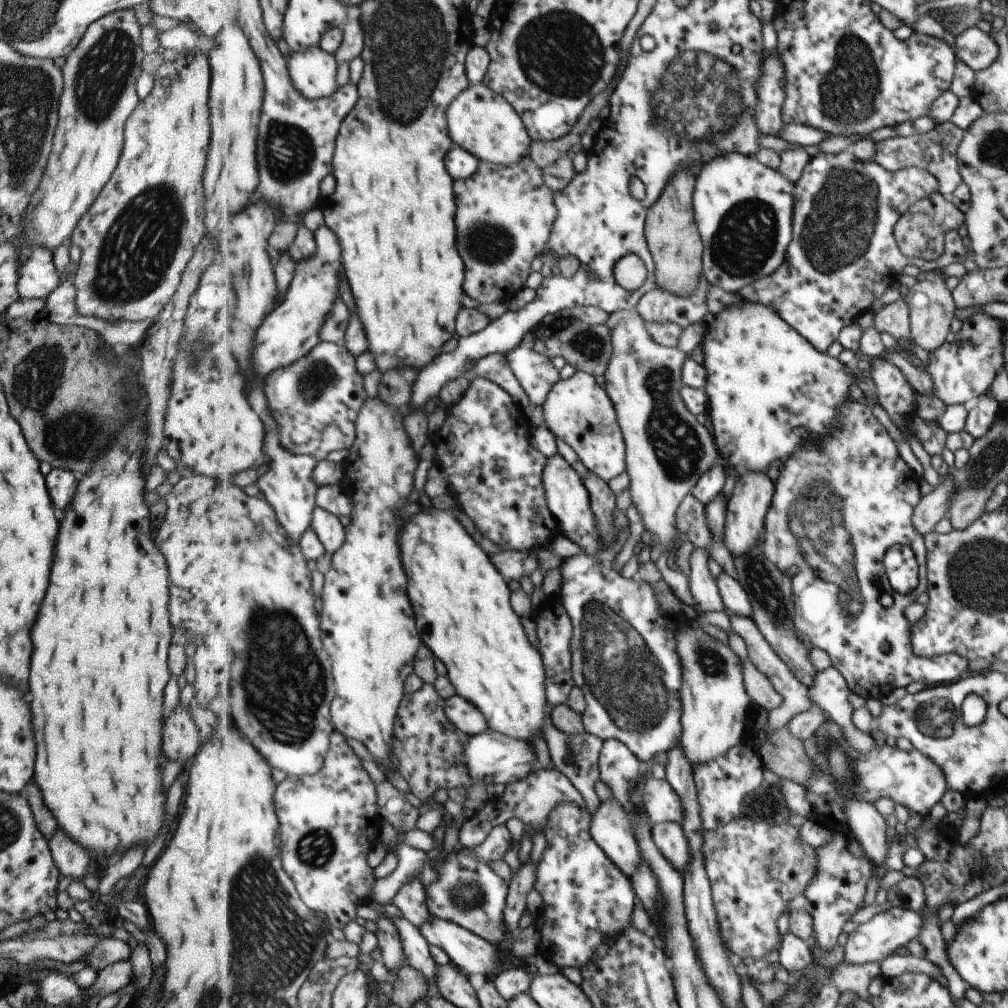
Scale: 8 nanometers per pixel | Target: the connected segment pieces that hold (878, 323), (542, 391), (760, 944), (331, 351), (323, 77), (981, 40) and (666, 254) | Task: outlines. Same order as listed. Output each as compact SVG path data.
M899 299L887 304L875 315L875 326L881 334L887 333L894 339L906 338L909 340L908 308L904 300Z
M525 346L513 349L507 358L529 398L536 405L545 404L552 388L561 380L559 370L553 366L550 358L535 348Z
M739 818L732 820L729 822L727 826L722 826L717 830L705 830L705 864L708 872L708 877L710 878L712 884L712 895L713 900L715 901L715 908L718 914L718 921L720 922L720 931L722 932L722 938L725 940L725 944L729 947L734 955L736 960L743 958L751 958L757 960L759 958L766 957L771 960L770 966L774 969L777 969L778 962L775 962L773 954L775 952L779 952L780 946L782 944L782 938L779 934L778 920L783 916L783 914L788 912L789 902L795 898L795 896L801 896L807 890L808 886L812 884L812 878L816 877L816 870L819 869L819 854L817 854L817 850L812 848L809 845L806 845L800 839L800 830L795 828L795 826L790 826L786 821L781 824L769 822L761 822L761 820L751 820L749 818Z
M322 340L307 356L267 377L265 390L279 420L282 445L293 454L313 455L320 463L331 452L354 446L356 422L368 399L356 356L345 344Z
M320 45L287 56L288 69L295 88L308 99L330 97L337 92L339 64L336 55Z
M974 25L954 36L953 48L956 58L973 72L987 68L997 56L993 39Z
M693 168L677 174L683 186L669 186L661 198L648 210L646 234L648 245L656 263L656 279L662 289L686 296L697 290L699 278L704 274L704 242L696 223L694 194L697 177Z

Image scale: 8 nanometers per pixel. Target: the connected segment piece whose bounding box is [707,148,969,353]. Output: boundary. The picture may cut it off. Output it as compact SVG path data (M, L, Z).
M848 148L837 154L823 152L816 154L805 167L803 176L796 185L794 237L792 244L788 246L784 264L775 273L747 285L738 293L730 293L719 286L709 284L707 302L710 318L743 301L763 303L774 308L795 330L809 339L817 350L827 353L846 326L855 323L861 314L871 312L873 302L885 294L885 288L893 286L904 266L912 264L923 273L939 270L955 262L962 264L969 256L963 233L957 230L946 231L943 252L934 261L906 256L899 249L892 233L896 222L915 201L939 190L938 182L926 170L905 167L895 172L888 171L875 161L858 159Z

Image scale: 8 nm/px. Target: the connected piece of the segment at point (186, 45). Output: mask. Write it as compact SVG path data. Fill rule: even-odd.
M177 26L164 32L158 32L160 48L174 50L177 54L185 51L201 51L205 54L211 48L210 38L201 35L197 30Z

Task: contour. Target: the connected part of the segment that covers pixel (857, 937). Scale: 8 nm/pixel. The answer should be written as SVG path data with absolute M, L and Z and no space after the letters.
M890 907L878 913L866 923L859 924L857 928L848 935L844 945L843 962L848 965L867 964L867 962L881 962L885 956L893 952L899 946L906 946L907 942L915 939L919 932L924 931L924 914L919 917L916 912Z

